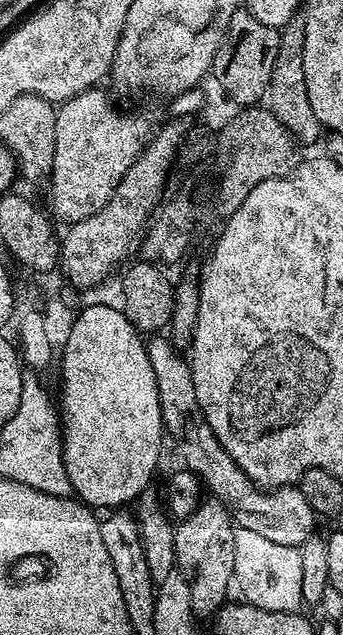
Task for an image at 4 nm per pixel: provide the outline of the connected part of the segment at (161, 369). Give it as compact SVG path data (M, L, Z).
M153 336L145 342L145 352L147 360L151 362L151 372L155 372L155 388L159 388L159 408L161 409L161 425L164 433L173 441L173 446L177 449L177 454L182 458L184 469L197 475L198 479L206 487L213 489L212 497L218 502L225 505L225 511L229 513L233 520L234 527L255 532L259 536L271 540L275 544L287 544L288 546L300 547L308 538L314 537L313 521L315 515L312 508L303 500L303 492L296 486L274 486L272 488L262 488L248 478L247 475L239 468L235 460L221 447L215 432L211 432L211 424L203 416L203 408L199 408L199 399L195 397L195 380L189 367L188 361L181 358L178 349L172 341L165 336Z

